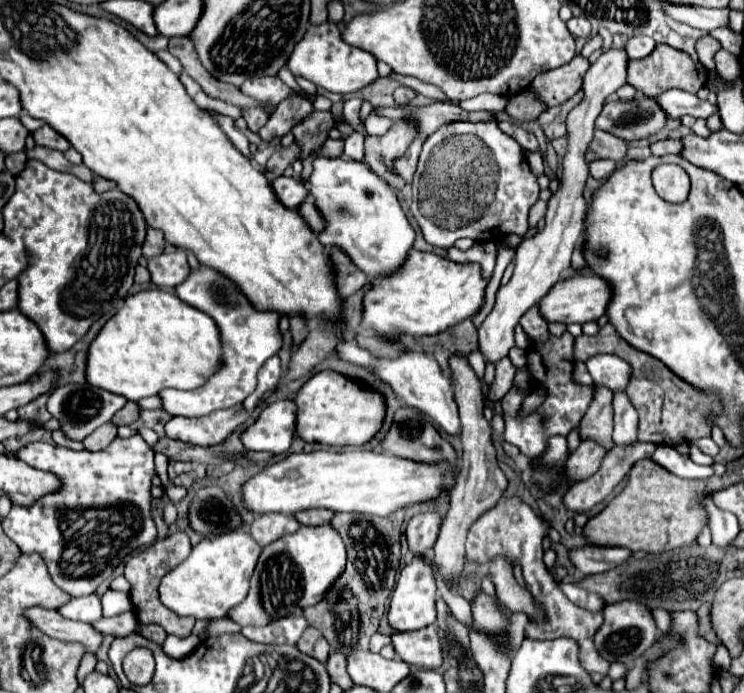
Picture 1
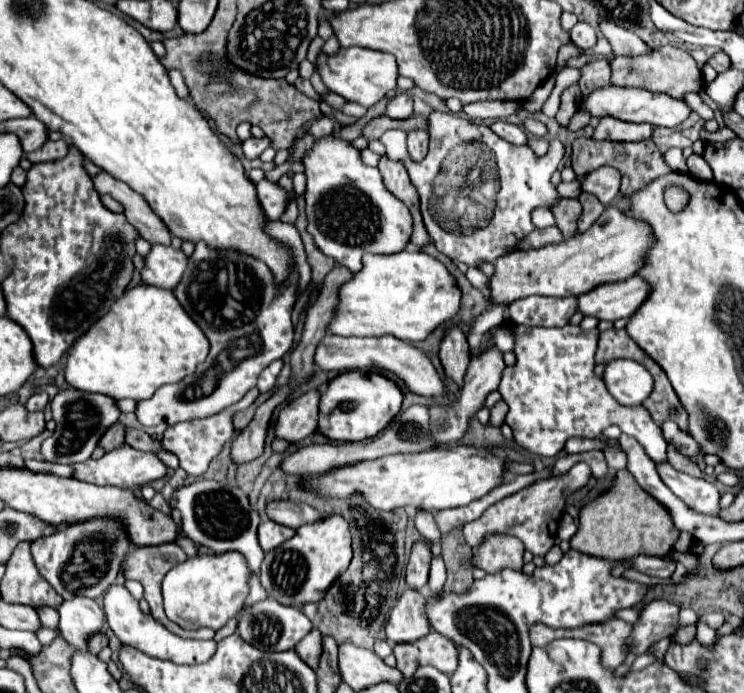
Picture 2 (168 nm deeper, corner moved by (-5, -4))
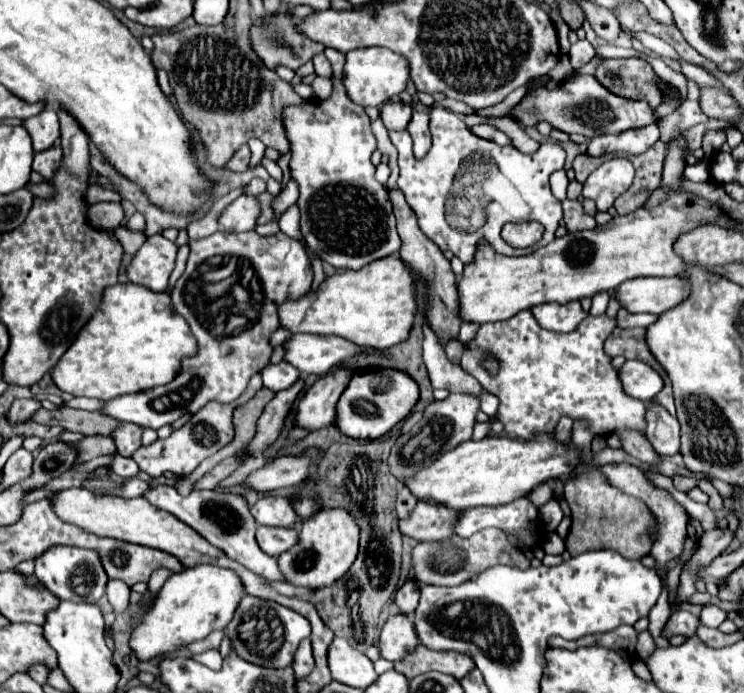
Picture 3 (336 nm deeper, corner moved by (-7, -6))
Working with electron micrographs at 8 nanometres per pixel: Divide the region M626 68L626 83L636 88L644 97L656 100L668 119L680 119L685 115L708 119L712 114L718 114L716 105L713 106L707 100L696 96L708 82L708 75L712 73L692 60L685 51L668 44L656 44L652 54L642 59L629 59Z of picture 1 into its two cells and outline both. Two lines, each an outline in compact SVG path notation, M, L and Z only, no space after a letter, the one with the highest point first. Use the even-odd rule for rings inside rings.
M656 44L652 54L645 58L629 59L626 68L626 83L636 88L644 97L653 99L672 89L685 90L697 95L708 82L708 75L712 74L700 63L692 60L685 51L675 49L668 44Z
M666 90L654 100L664 110L668 119L680 119L685 115L708 119L712 114L718 114L716 105L713 106L707 100L701 100L695 94L685 90Z

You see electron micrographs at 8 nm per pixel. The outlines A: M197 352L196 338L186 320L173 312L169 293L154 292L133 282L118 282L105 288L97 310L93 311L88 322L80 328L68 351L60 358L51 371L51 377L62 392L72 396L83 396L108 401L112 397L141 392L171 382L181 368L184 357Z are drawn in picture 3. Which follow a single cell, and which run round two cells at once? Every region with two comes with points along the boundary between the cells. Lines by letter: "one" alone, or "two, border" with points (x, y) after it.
A: one

